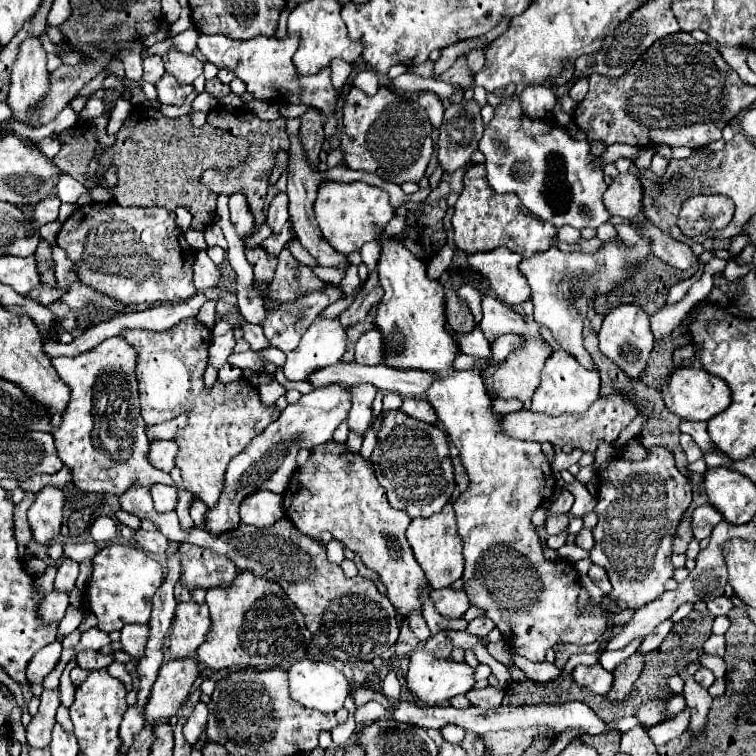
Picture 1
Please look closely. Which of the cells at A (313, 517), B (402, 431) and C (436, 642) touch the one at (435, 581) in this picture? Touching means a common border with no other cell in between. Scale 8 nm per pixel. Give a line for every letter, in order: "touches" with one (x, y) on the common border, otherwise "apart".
A: touches (414, 555)
B: touches (434, 513)
C: apart

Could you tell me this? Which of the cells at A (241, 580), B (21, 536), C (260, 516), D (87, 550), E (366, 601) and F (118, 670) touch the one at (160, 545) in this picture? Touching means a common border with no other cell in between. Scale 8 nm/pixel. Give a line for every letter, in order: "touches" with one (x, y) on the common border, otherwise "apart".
A: apart
B: apart
C: apart
D: apart
E: touches (163, 534)
F: apart

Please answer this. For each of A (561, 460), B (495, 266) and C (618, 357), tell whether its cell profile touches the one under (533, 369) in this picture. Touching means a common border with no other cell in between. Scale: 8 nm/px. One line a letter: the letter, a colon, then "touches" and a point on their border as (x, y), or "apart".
A: apart
B: apart
C: apart

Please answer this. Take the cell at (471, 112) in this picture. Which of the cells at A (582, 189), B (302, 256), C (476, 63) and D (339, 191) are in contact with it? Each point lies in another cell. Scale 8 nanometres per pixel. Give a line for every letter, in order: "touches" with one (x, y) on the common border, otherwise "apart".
A: touches (481, 137)
B: apart
C: apart
D: apart

